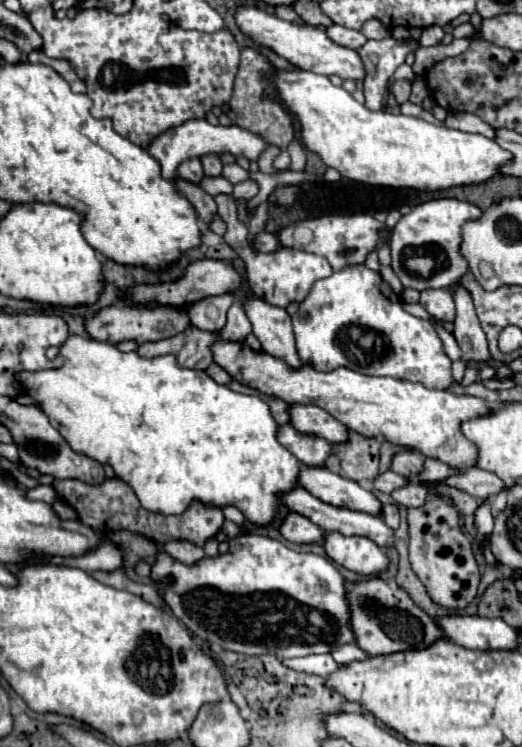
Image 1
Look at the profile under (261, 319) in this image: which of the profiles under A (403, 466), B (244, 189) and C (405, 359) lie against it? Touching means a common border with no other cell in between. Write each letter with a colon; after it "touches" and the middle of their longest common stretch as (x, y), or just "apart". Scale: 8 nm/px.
A: apart
B: apart
C: touches (295, 340)

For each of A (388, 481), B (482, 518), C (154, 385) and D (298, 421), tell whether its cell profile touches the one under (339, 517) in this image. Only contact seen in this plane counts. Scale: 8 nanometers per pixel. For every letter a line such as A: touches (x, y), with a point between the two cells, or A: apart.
A: apart
B: apart
C: touches (285, 492)
D: apart

